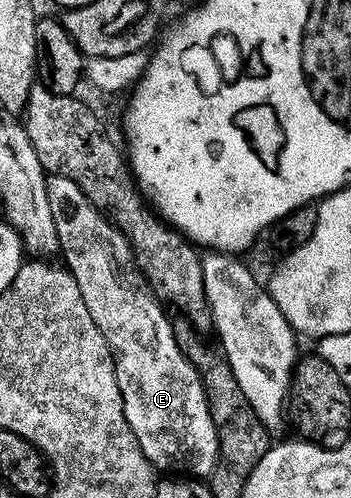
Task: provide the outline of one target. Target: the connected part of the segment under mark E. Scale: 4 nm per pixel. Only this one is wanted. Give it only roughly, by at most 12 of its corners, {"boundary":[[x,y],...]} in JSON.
{"boundary":[[73,180],[47,191],[62,265],[168,475],[210,479],[217,432],[126,237]]}

